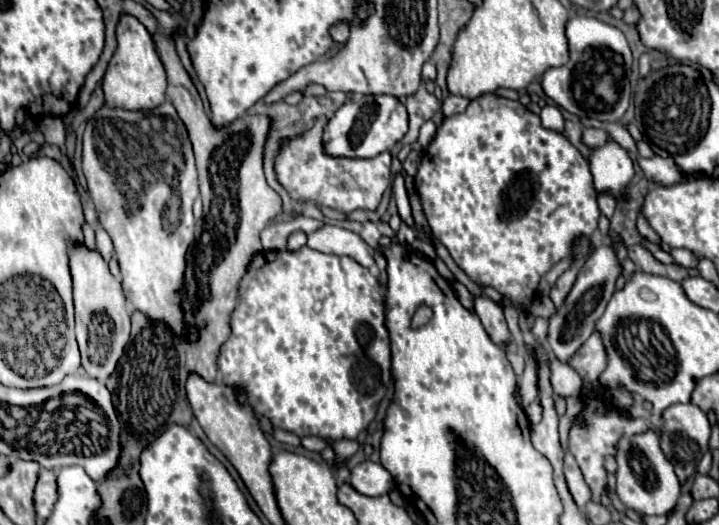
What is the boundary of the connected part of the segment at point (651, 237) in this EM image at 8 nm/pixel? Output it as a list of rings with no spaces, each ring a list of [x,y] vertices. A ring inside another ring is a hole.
[[[642,211],[638,213],[638,221],[636,221],[636,225],[638,225],[638,233],[640,233],[642,237],[646,237],[648,241],[652,241],[652,243],[656,243],[656,245],[660,245],[660,243],[662,243],[662,241],[660,241],[660,237],[652,231],[652,227],[648,225],[648,221],[644,219]]]

